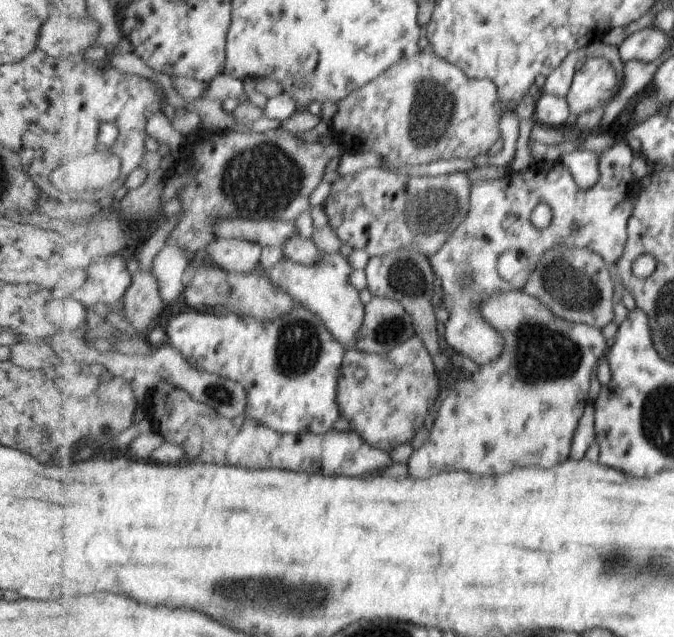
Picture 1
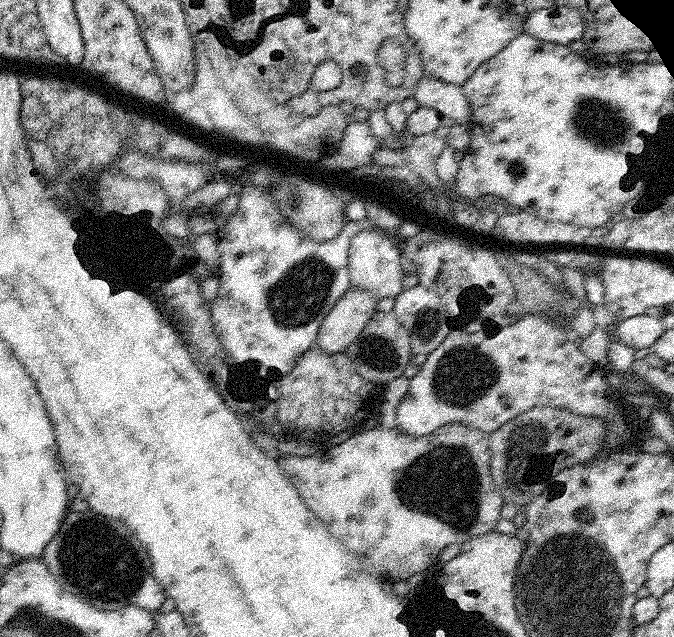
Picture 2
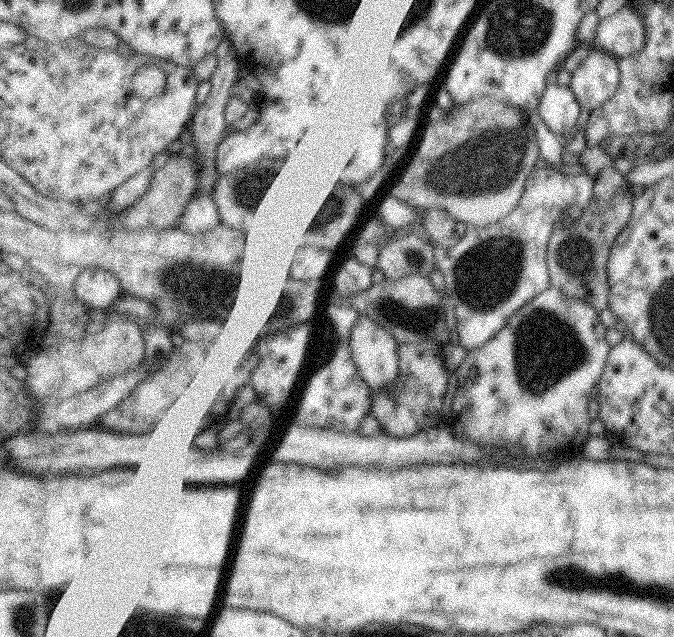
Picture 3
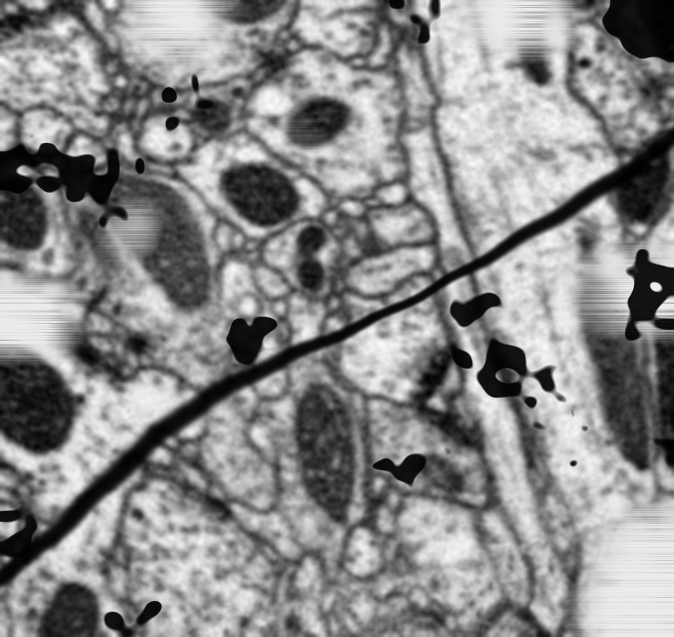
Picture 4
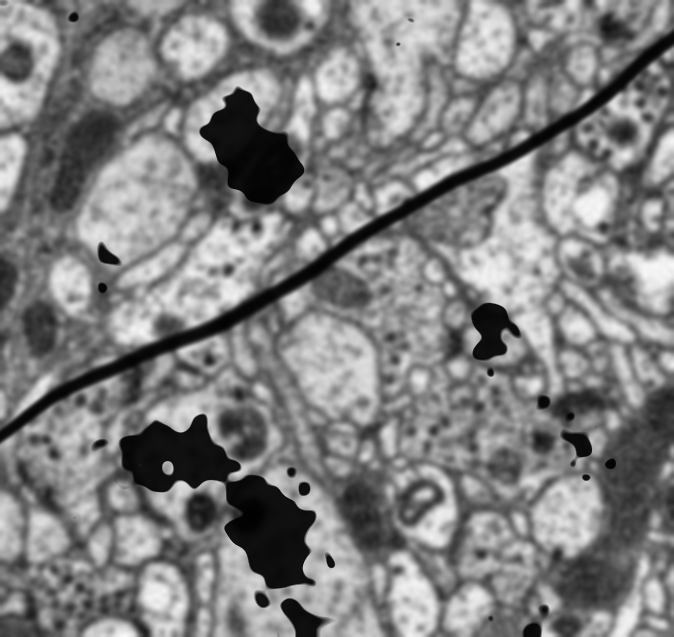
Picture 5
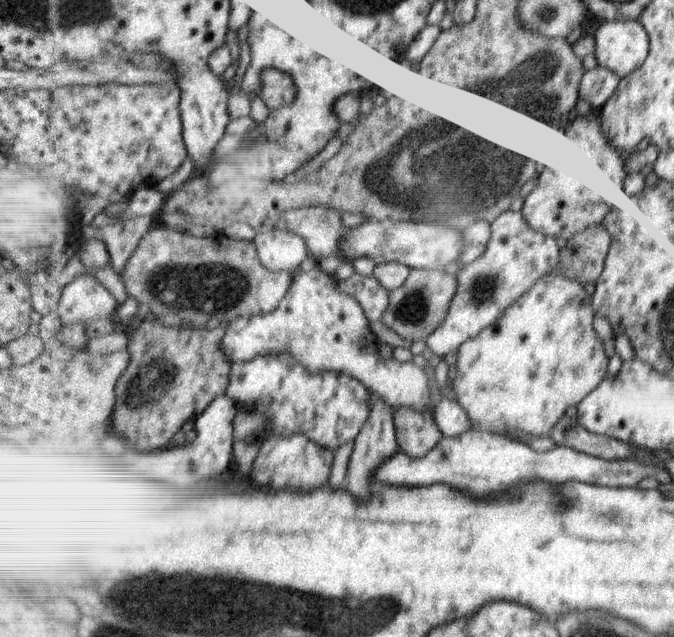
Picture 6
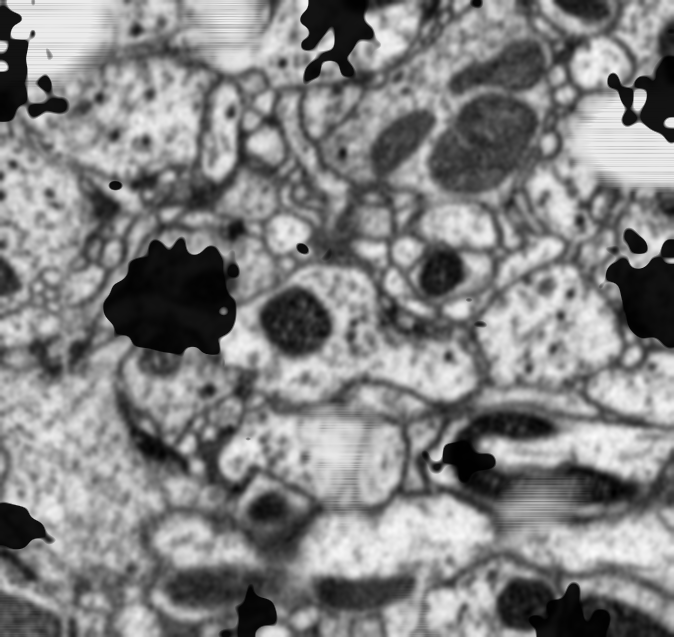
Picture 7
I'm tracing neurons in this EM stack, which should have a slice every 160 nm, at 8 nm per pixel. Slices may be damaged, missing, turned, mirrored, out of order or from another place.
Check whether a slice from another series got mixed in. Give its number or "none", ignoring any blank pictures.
5

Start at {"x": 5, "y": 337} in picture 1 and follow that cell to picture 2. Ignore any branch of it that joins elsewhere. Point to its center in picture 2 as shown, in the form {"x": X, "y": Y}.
{"x": 59, "y": 25}

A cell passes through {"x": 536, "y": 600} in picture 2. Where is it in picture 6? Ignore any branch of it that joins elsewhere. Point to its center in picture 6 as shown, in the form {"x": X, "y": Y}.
{"x": 671, "y": 275}

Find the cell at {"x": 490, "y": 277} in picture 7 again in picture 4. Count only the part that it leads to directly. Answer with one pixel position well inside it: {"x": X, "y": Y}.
{"x": 306, "y": 251}

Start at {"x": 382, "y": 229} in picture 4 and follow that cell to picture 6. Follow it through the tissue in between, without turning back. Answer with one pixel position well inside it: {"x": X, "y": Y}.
{"x": 418, "y": 434}

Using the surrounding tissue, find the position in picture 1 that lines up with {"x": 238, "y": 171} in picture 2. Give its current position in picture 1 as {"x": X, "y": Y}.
{"x": 177, "y": 324}

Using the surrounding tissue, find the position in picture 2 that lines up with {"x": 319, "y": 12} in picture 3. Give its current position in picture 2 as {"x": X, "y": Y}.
{"x": 562, "y": 130}

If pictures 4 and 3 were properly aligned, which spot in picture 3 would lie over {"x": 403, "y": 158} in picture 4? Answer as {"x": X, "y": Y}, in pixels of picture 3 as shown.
{"x": 491, "y": 421}

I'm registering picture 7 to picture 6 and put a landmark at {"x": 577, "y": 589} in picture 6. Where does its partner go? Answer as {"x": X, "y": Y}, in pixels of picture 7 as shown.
{"x": 590, "y": 570}

